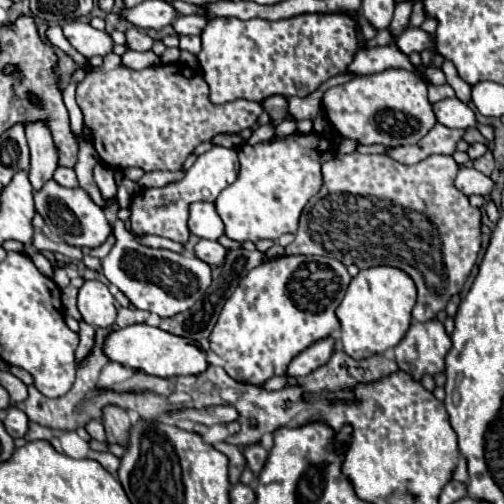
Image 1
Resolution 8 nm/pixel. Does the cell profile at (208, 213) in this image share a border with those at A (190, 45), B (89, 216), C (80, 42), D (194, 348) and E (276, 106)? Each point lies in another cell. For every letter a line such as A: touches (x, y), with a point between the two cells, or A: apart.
A: apart
B: apart
C: apart
D: apart
E: apart

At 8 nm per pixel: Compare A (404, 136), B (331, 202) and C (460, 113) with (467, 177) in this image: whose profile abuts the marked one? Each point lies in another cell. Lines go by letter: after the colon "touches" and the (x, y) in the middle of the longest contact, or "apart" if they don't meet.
A: apart
B: touches (456, 186)
C: apart

